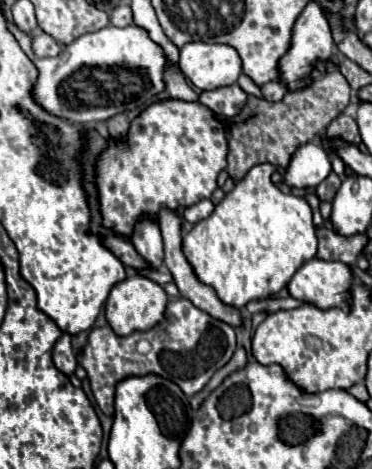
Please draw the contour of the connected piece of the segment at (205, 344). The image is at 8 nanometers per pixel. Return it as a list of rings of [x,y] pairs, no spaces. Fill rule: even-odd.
[[[179,297],[177,301],[167,303],[163,321],[147,331],[133,331],[131,335],[121,337],[109,325],[95,327],[77,359],[79,365],[83,365],[87,371],[91,391],[99,409],[111,417],[115,383],[121,381],[123,377],[157,373],[165,379],[175,381],[185,395],[195,395],[207,385],[211,375],[231,359],[235,347],[237,339],[235,329],[231,325],[213,319],[211,315],[191,305],[191,301],[187,301],[185,297]],[[141,339],[147,339],[151,343],[151,351],[147,355],[141,355],[135,349],[135,343]]]

